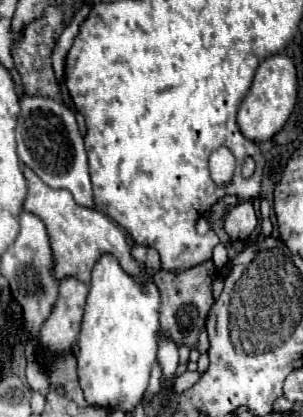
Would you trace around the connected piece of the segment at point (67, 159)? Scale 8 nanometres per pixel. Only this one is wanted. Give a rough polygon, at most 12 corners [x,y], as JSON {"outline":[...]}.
{"outline":[[23,96],[17,152],[45,184],[95,208],[75,114]]}

